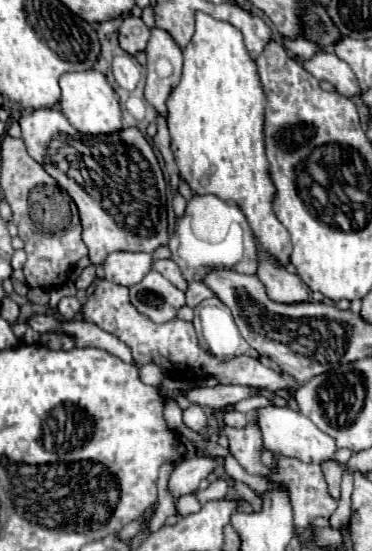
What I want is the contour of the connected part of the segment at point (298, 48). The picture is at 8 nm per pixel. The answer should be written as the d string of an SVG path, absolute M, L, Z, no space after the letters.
M281 36L281 40L284 45L289 48L289 52L291 52L291 54L297 54L297 56L301 56L301 58L310 58L319 51L319 47L315 44L315 42L305 40L305 38L303 38L303 40L295 40L295 42L291 42L289 38Z

